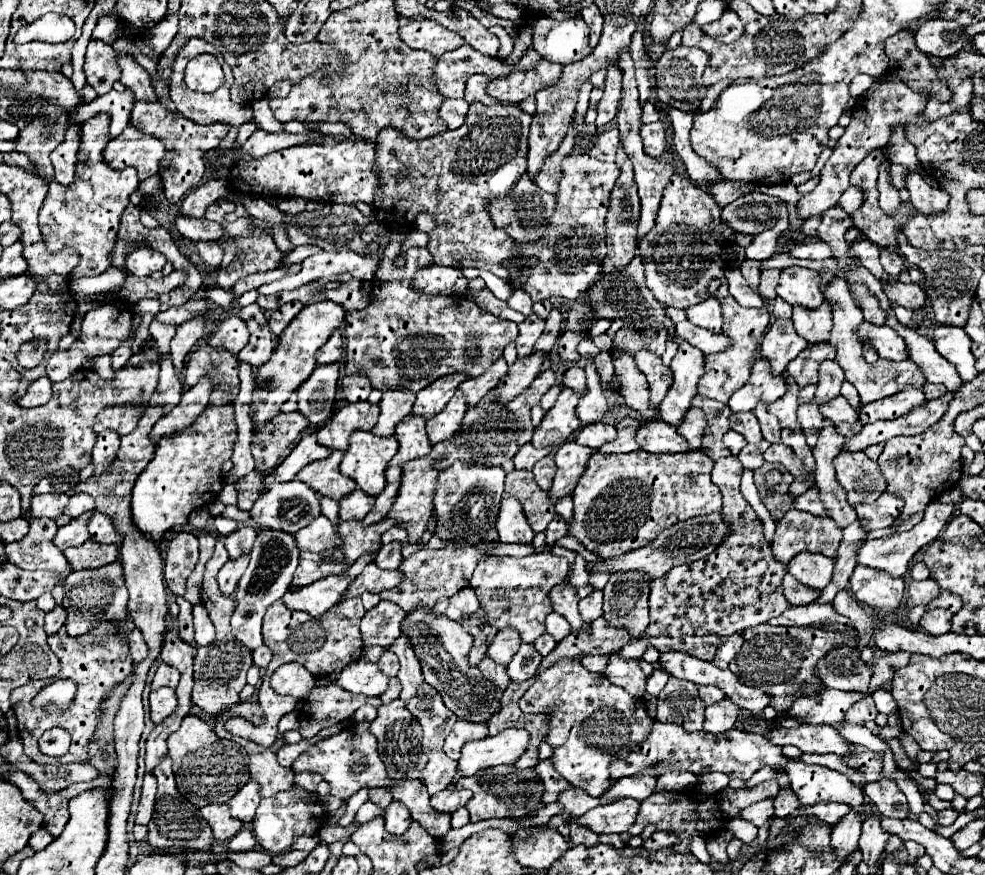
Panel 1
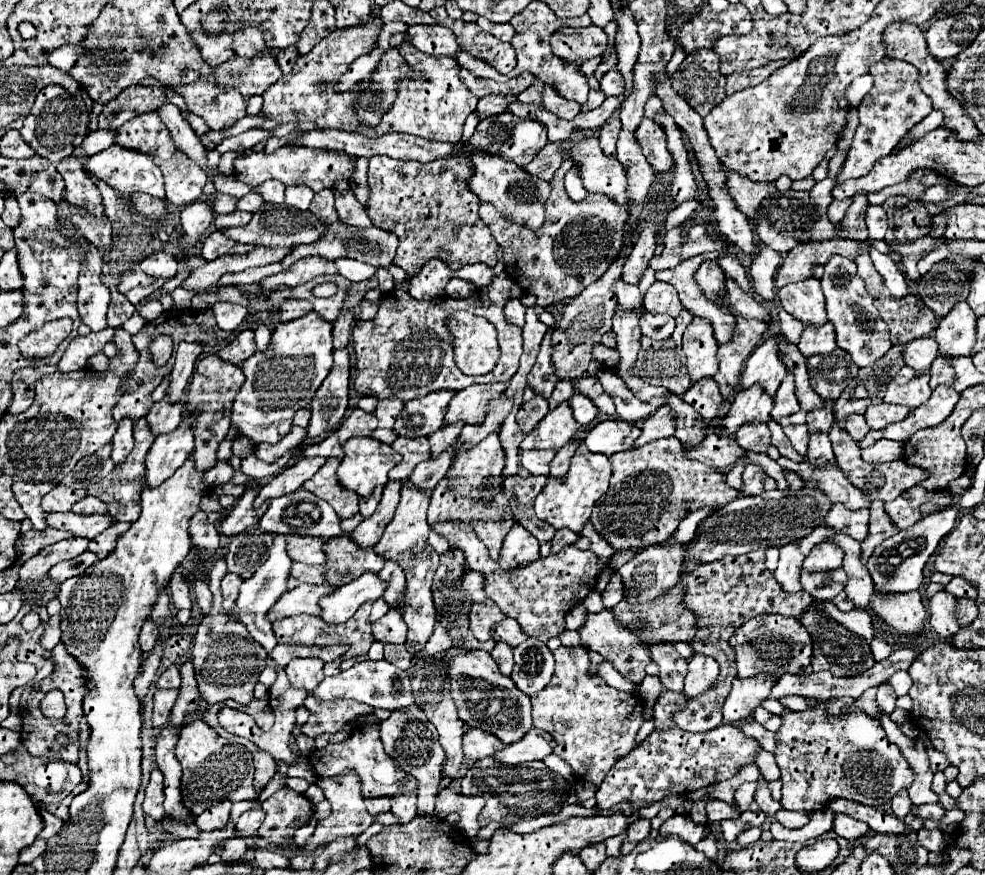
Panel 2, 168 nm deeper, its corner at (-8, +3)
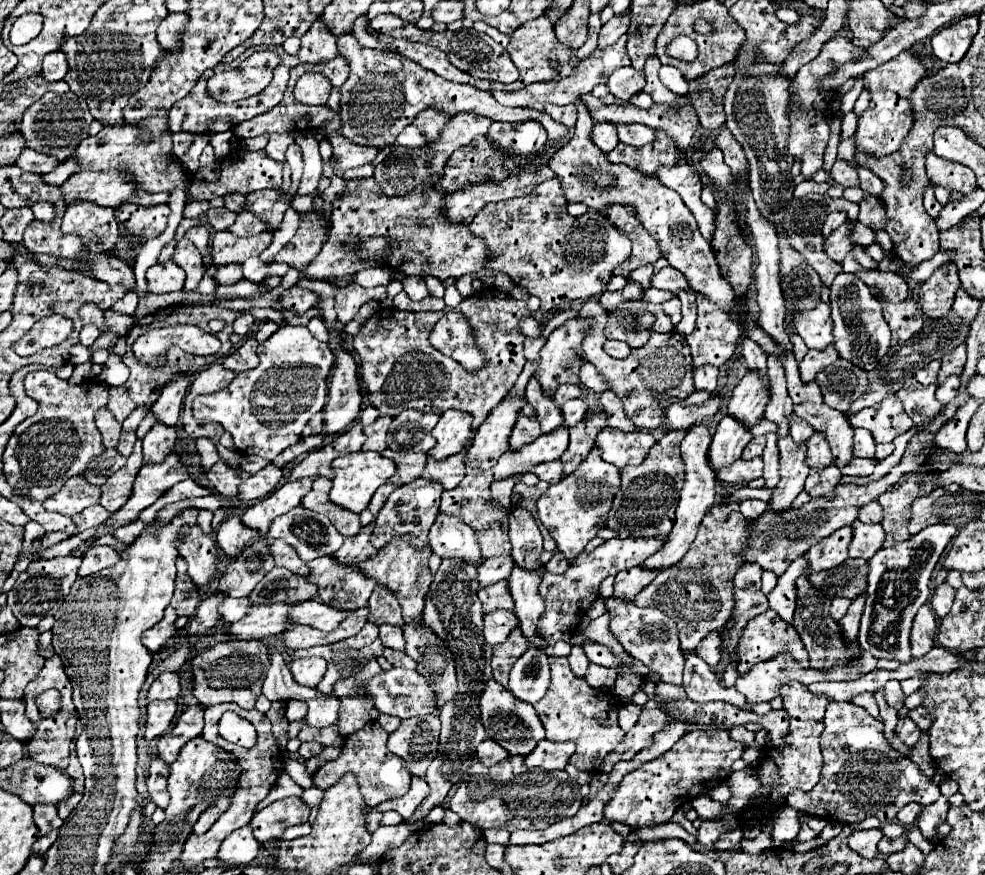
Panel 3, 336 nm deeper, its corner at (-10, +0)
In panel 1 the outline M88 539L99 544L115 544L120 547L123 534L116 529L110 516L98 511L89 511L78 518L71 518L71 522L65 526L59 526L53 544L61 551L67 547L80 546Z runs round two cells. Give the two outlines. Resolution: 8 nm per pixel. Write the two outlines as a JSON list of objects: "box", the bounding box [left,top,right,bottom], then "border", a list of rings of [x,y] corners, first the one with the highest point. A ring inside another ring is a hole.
[{"box":[53,511,95,551],"border":[[[95,511],[85,512],[78,518],[71,518],[71,522],[66,523],[65,526],[59,526],[53,538],[53,544],[61,551],[67,547],[80,546],[91,539],[88,523],[94,513]]]},{"box":[88,511,123,547],"border":[[[95,511],[88,523],[91,540],[99,544],[115,544],[120,547],[123,541],[123,534],[116,529],[114,521],[107,514]]]}]

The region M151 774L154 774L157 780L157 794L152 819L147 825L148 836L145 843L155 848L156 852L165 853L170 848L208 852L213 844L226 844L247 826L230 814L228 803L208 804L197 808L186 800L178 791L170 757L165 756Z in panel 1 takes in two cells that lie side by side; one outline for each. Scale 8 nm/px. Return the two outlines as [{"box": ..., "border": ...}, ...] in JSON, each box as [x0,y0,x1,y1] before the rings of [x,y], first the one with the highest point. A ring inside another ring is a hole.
[{"box":[146,756,216,852],"border":[[[165,756],[151,772],[157,780],[157,794],[152,819],[148,823],[146,844],[155,848],[156,852],[166,852],[170,848],[176,850],[194,850],[208,852],[216,843],[210,823],[200,814],[200,808],[186,800],[178,791],[172,766],[172,759]]]},{"box":[200,803,246,844],"border":[[[228,803],[208,804],[200,808],[200,814],[210,823],[215,841],[226,844],[233,836],[246,827],[230,814]]]}]

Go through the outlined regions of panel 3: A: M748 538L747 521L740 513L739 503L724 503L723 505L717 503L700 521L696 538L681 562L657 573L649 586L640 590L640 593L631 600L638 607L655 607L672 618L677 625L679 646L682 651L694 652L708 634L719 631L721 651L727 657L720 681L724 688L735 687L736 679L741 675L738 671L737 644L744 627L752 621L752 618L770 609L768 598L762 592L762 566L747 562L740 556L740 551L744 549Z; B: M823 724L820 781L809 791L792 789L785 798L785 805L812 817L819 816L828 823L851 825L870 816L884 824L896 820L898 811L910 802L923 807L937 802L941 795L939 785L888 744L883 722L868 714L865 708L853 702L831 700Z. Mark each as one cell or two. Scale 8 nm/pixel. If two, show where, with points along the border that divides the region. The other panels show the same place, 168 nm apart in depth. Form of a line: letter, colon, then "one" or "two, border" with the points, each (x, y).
A: two, border (745, 561), (732, 574), (732, 607), (719, 631)
B: one

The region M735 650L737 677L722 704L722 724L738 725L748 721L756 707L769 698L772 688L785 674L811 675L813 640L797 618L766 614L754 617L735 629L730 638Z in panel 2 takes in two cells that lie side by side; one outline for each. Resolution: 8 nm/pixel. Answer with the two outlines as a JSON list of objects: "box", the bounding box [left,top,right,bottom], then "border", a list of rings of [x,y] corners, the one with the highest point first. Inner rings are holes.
[{"box":[730,614,813,679],"border":[[[766,614],[754,617],[735,629],[730,638],[730,645],[735,650],[737,676],[749,679],[755,675],[766,674],[774,677],[785,674],[811,675],[811,655],[813,640],[809,631],[797,618],[783,617],[777,614]]]},{"box":[722,674,779,725],"border":[[[766,674],[755,675],[749,679],[738,676],[732,682],[730,694],[722,704],[722,724],[738,725],[748,721],[756,707],[761,706],[764,699],[769,698],[772,688],[779,677]]]}]

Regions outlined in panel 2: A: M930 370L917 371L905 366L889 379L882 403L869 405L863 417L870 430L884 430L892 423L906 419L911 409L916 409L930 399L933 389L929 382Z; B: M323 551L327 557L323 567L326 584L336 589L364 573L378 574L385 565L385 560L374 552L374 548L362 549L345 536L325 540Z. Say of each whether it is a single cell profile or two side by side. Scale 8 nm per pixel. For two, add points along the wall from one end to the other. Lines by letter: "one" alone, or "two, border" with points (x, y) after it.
A: two, border (883, 402), (904, 404), (910, 409)
B: one

